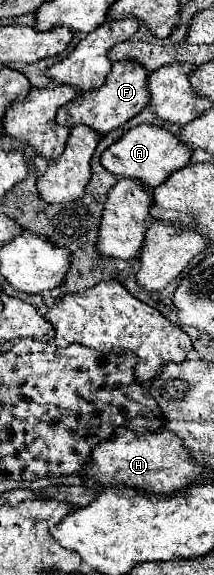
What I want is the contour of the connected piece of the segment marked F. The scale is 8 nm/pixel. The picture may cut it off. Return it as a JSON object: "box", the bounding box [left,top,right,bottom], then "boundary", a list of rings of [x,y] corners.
{"box":[57,61,149,135],"boundary":[[[119,61],[113,63],[107,81],[103,87],[87,91],[79,95],[79,99],[69,101],[57,111],[57,123],[65,127],[77,127],[77,125],[87,125],[91,127],[97,135],[107,135],[109,131],[121,127],[127,123],[131,117],[135,117],[141,109],[145,109],[149,103],[149,93],[147,93],[147,71],[141,69],[141,65],[133,61]]]}

